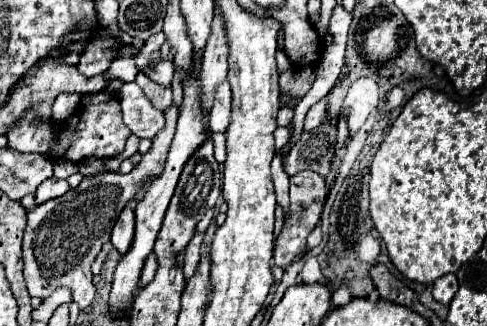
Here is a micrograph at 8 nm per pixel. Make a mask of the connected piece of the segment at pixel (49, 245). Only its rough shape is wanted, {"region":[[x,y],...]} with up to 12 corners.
{"region":[[179,109],[129,175],[103,171],[29,211],[31,297],[91,305],[91,263],[125,205],[163,173]]}

